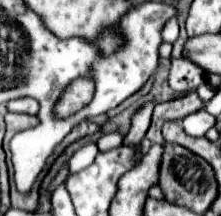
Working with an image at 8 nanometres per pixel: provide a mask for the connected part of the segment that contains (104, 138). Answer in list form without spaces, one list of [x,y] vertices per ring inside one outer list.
[[[112,132],[109,134],[102,134],[97,141],[98,150],[105,152],[106,150],[111,150],[122,144],[123,136],[118,132]]]

